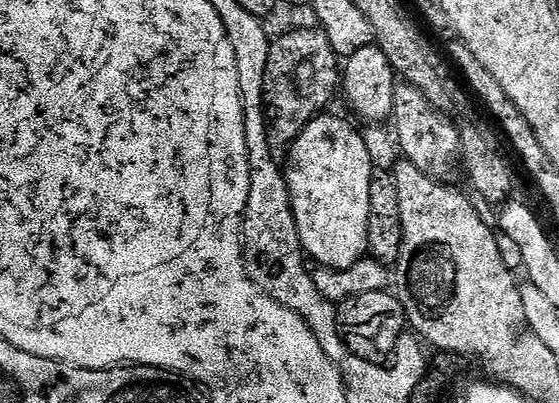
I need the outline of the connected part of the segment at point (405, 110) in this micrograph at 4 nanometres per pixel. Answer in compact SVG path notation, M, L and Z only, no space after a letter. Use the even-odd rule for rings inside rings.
M404 82L396 85L391 124L402 157L435 181L449 182L461 168L460 129L443 117L419 89Z

